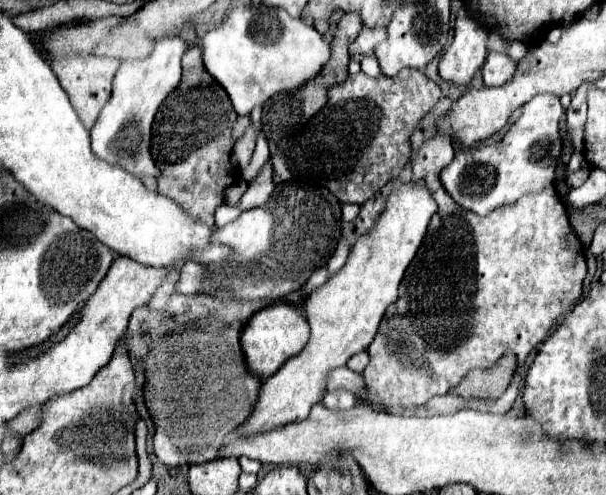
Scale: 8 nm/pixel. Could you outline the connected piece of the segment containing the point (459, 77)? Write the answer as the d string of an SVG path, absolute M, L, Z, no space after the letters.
M457 17L453 43L439 61L439 75L445 81L467 85L487 57L487 35L487 29L471 17Z

